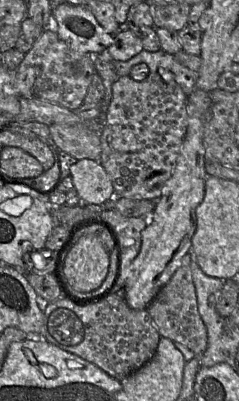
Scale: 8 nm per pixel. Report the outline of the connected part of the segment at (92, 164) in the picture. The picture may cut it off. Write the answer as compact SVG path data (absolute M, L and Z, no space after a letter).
M80 159L70 166L74 189L85 204L102 205L115 197L115 190L99 161Z

